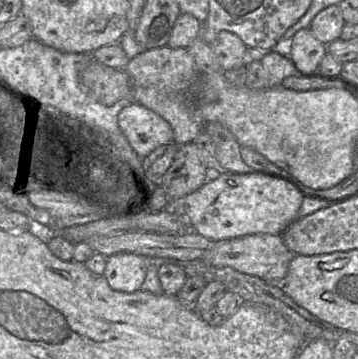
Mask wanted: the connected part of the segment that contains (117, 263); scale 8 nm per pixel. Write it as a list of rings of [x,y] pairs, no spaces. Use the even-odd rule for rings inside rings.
[[[118,253],[107,258],[103,276],[109,287],[118,292],[141,290],[147,275],[149,259],[133,253]]]

